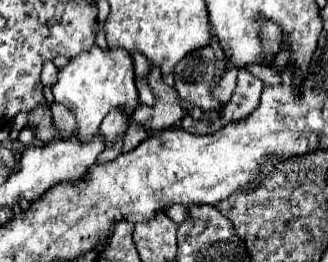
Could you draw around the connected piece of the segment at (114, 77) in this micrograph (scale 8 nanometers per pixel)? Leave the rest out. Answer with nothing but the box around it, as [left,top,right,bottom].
[52,45,140,141]

